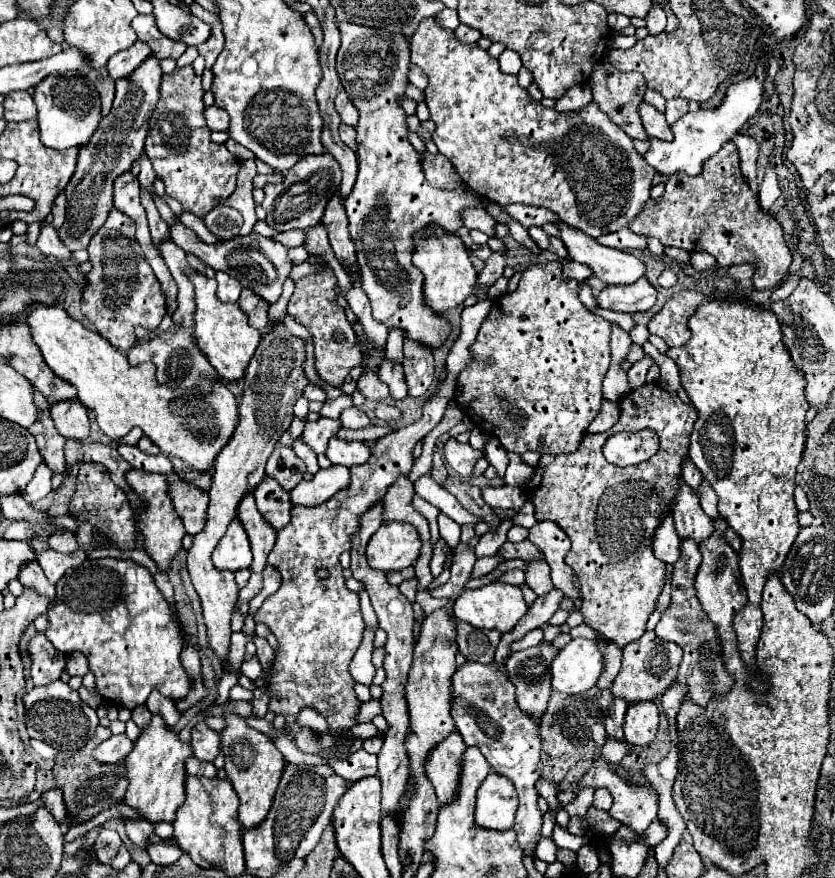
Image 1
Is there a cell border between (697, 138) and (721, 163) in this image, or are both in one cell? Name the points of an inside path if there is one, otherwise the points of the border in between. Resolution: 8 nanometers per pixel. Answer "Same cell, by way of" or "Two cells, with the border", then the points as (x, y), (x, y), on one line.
Two cells, with the border (665, 179), (678, 172), (683, 172), (690, 176), (700, 175), (703, 163), (713, 155), (716, 155), (727, 141), (733, 140)

